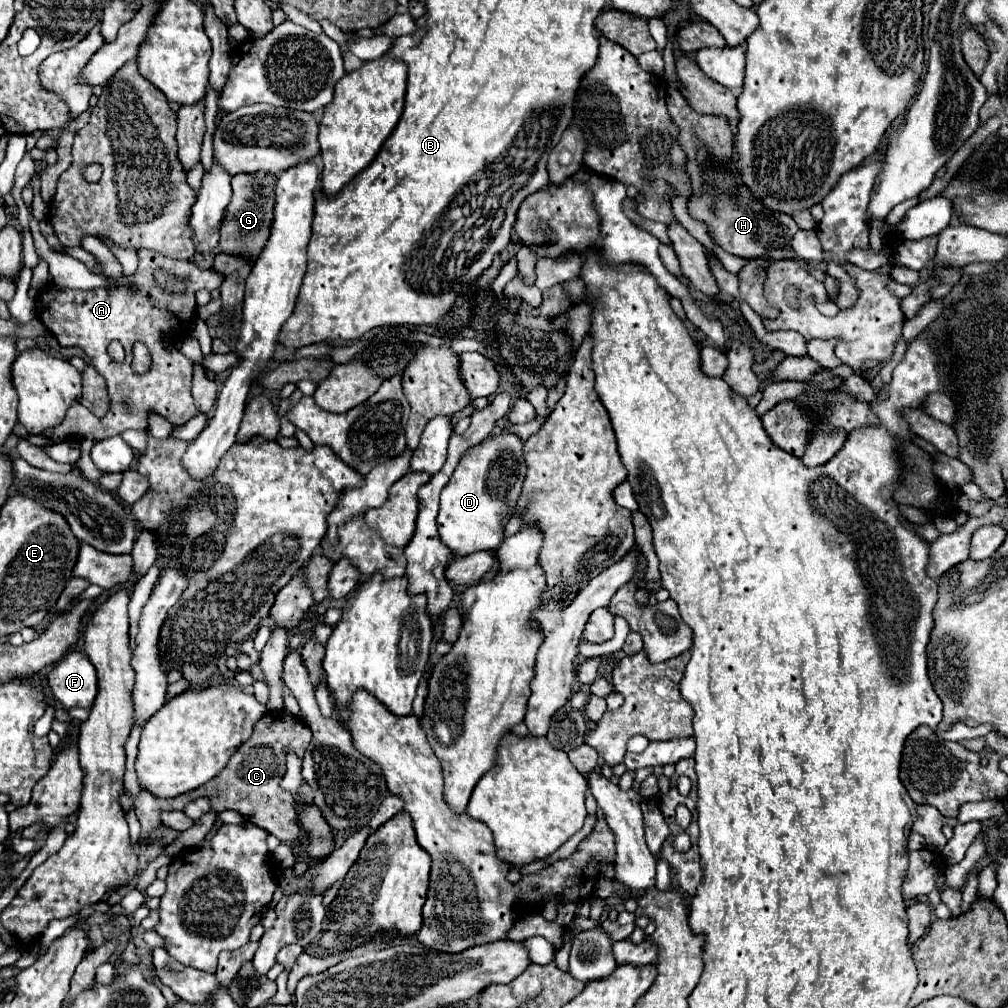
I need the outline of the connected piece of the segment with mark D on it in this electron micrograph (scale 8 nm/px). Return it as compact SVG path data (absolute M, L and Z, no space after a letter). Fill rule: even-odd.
M502 430L496 436L488 436L484 442L466 450L460 458L454 474L440 496L438 530L442 542L456 554L466 556L478 550L496 550L504 536L504 526L512 516L514 502L522 490L526 478L526 462L522 456L524 442Z

